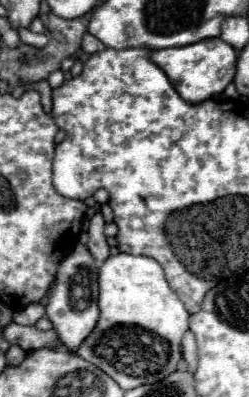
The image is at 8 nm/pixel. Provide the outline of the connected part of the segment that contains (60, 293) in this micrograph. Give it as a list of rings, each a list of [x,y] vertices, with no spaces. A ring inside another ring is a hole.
[[[77,245],[73,249],[73,253],[69,253],[69,257],[65,257],[65,261],[61,261],[61,265],[57,269],[57,277],[55,277],[55,287],[51,291],[51,299],[45,307],[47,317],[51,319],[57,335],[59,335],[59,341],[73,353],[91,335],[91,331],[95,329],[95,325],[99,321],[97,299],[99,299],[99,287],[97,287],[95,259],[91,257],[91,253],[87,251],[85,245]]]

